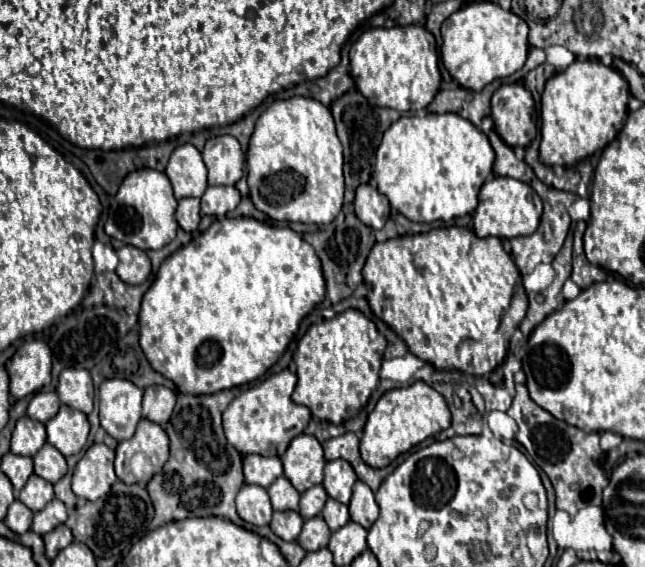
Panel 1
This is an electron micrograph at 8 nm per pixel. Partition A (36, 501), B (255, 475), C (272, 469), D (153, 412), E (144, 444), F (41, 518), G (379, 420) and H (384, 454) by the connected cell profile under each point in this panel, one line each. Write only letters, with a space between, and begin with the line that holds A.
A
B C
D
E
F
G H

